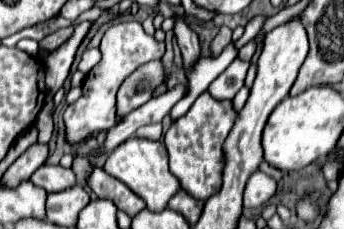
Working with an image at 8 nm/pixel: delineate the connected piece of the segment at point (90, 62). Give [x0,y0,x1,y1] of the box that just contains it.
[78,48,100,74]

